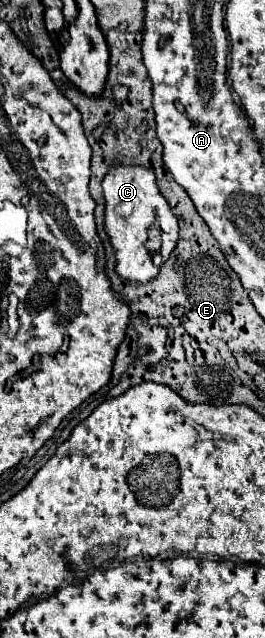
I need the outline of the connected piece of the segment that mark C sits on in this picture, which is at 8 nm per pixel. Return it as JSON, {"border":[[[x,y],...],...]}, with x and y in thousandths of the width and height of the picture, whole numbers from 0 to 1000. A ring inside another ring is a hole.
{"border":[[[430,257],[392,276],[385,295],[400,310],[400,361],[438,389],[438,426],[491,442],[566,442],[672,376],[672,345],[604,304],[581,270],[521,257]]]}

